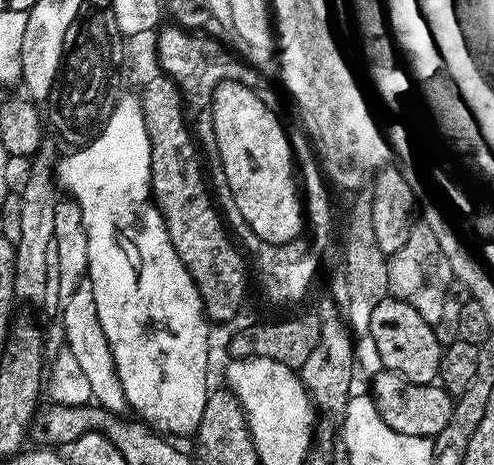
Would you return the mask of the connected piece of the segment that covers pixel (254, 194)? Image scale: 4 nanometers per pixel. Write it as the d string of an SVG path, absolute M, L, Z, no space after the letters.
M224 79L211 94L213 146L219 154L219 163L223 166L222 182L227 183L236 199L254 238L259 243L283 244L292 242L304 234L305 214L301 202L301 187L297 182L297 164L292 154L291 140L283 132L279 119L263 104L261 96L248 84L238 83L236 79Z

